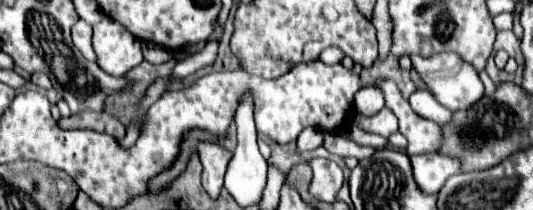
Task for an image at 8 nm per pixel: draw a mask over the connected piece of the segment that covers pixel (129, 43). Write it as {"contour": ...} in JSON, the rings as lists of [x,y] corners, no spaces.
{"contour":[[[109,17],[93,27],[93,47],[97,65],[113,77],[125,75],[143,61],[141,41]]]}

